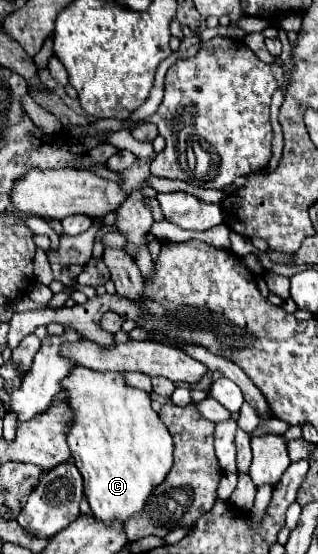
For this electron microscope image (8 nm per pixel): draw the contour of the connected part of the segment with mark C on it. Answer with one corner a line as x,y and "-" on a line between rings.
84,367
72,369
68,381
64,381
64,389
68,391
68,401
76,405
76,425
72,425
68,433
68,445
72,459
84,477
84,495
90,503
92,515
104,525
112,525
116,521
126,523
134,515
142,513
146,499
168,477
174,463
172,437
158,413
150,407
150,395
126,387
120,373
96,373

